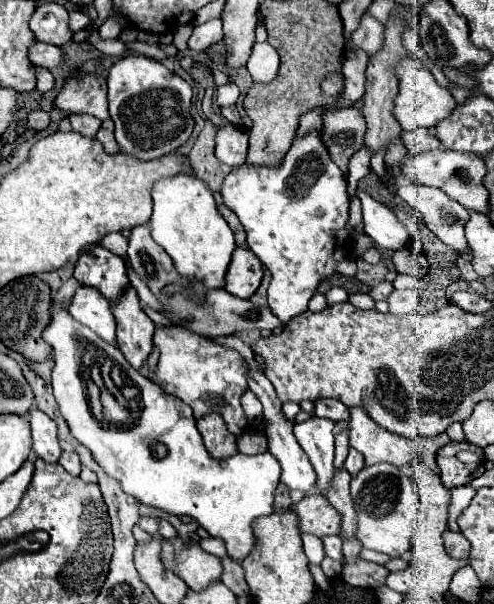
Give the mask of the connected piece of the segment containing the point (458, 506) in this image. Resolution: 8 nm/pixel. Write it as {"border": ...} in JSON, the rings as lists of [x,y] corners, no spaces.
{"border":[[[461,486],[451,490],[451,506],[449,506],[449,529],[453,532],[461,532],[457,520],[463,514],[463,510],[469,506],[471,498],[475,496],[475,490],[471,486]]]}

